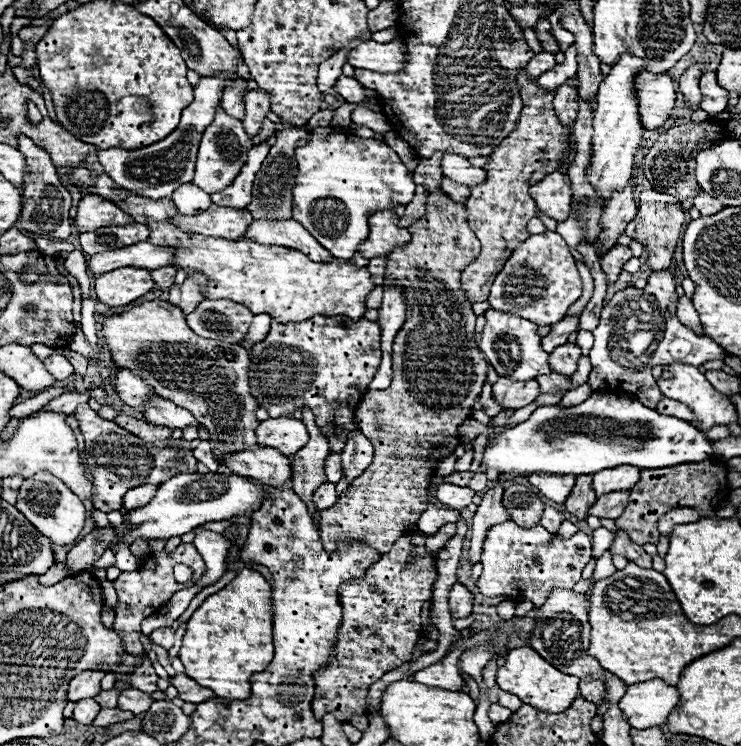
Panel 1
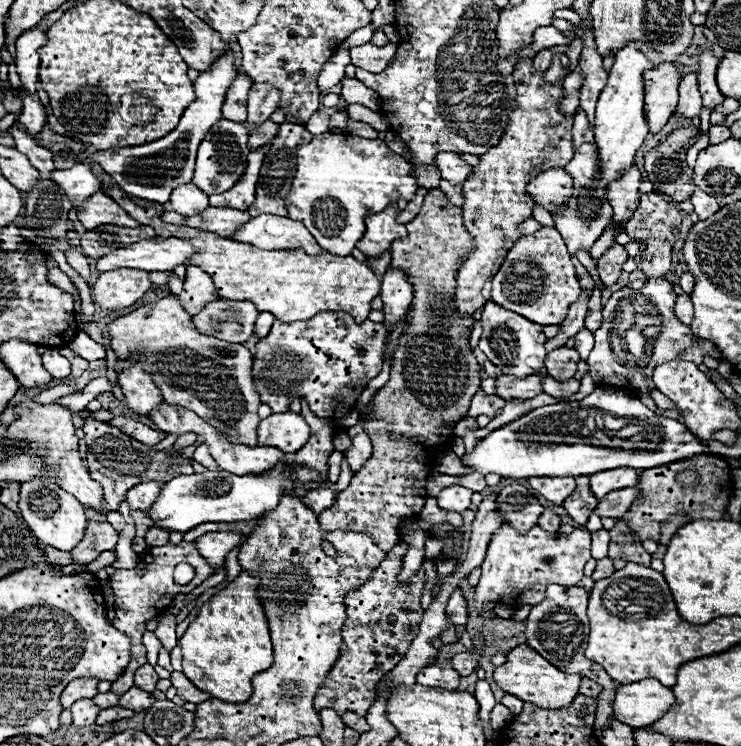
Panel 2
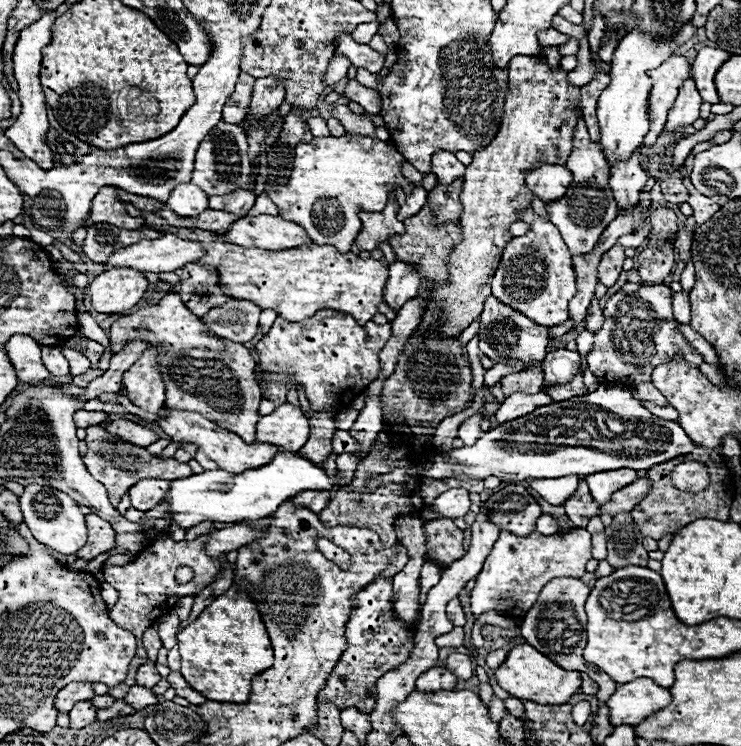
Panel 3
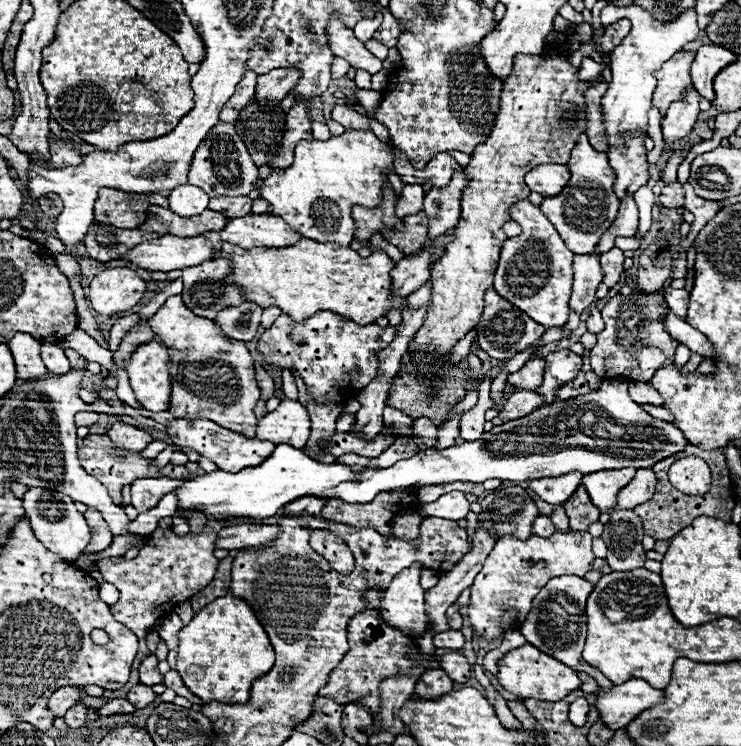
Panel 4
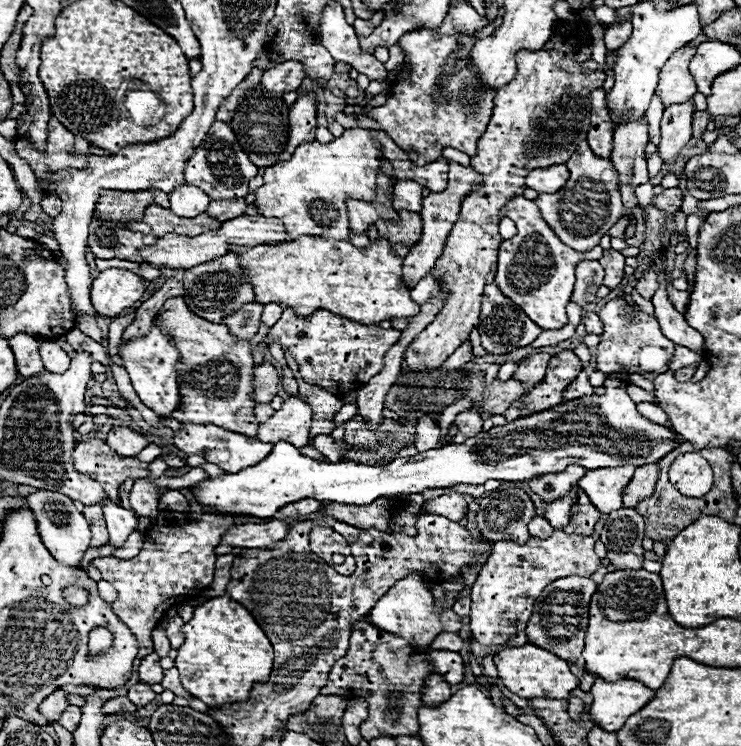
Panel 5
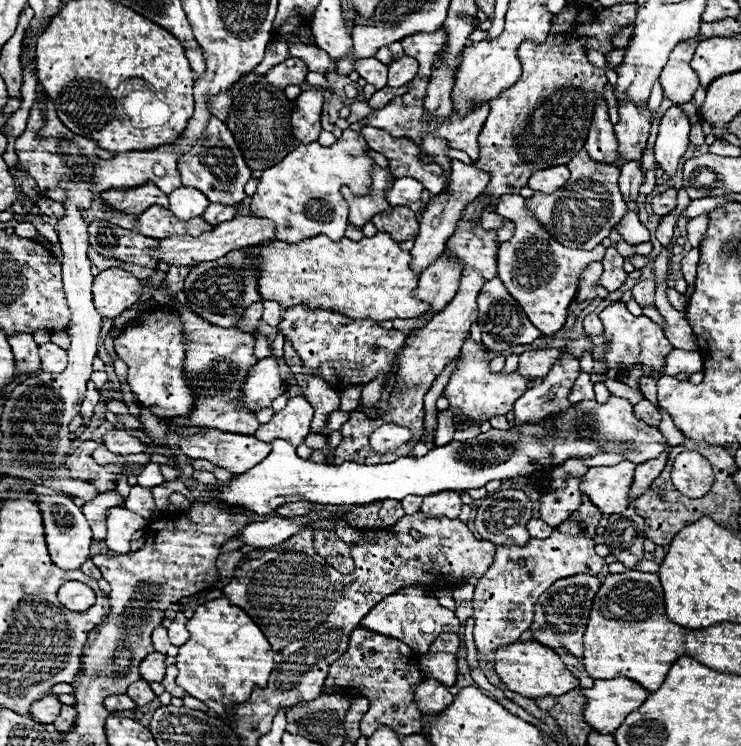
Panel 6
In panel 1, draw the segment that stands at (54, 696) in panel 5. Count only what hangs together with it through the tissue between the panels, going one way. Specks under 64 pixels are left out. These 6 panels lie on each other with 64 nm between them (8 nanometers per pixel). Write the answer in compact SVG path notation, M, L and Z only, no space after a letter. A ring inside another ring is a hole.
M88 670L84 674L78 674L76 678L72 678L70 686L68 686L68 702L76 702L76 700L82 700L82 698L94 698L98 696L102 690L100 690L100 680L104 678L104 672L102 670Z

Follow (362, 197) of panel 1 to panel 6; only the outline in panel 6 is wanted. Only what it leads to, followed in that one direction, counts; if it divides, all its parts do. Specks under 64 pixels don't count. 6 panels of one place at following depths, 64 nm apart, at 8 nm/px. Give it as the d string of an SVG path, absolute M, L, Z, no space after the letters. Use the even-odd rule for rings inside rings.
M346 130L342 138L330 148L324 148L318 142L300 144L280 164L264 170L262 174L264 178L260 176L258 190L252 196L250 210L258 218L266 218L274 222L278 240L298 244L316 234L328 234L328 238L344 238L344 230L348 224L348 212L344 212L344 200L340 194L340 186L348 186L350 190L356 190L356 194L364 194L364 190L368 190L368 182L370 182L368 170L372 170L372 158L366 152L368 152L368 146L366 146L364 136L354 130Z

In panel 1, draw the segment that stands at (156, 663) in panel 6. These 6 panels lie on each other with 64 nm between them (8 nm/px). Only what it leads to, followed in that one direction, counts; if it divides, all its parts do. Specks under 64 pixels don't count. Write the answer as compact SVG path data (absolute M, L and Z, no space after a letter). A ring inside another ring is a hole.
M144 660L142 666L138 666L132 672L132 686L140 688L140 690L144 690L148 694L152 694L156 690L156 680L158 680L158 676L156 676L150 660Z

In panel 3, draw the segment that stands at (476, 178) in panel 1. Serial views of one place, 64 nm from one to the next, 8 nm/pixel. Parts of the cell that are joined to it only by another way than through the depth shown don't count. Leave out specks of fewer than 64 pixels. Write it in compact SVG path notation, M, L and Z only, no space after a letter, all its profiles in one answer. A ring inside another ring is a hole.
M438 152L432 156L432 174L436 174L438 184L450 184L456 178L464 176L466 166L456 160L452 152Z

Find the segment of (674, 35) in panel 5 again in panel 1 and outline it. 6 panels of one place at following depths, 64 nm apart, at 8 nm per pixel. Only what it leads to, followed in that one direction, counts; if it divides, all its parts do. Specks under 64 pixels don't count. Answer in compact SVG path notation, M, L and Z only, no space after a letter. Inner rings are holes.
M622 54L618 62L612 66L600 90L596 94L596 110L594 110L594 138L592 138L592 166L588 168L588 180L600 192L600 198L606 202L612 190L622 190L632 174L634 154L642 140L642 122L638 114L638 98L634 90L636 74L644 66L644 60L634 54Z

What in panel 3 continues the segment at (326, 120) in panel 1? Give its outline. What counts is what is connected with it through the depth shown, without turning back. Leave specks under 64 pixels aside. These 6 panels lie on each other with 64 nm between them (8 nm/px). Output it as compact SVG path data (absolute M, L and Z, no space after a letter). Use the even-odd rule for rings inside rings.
M318 116L318 118L308 118L308 126L310 126L310 132L312 132L316 138L330 136L330 130L328 130L326 120L324 120L322 116Z

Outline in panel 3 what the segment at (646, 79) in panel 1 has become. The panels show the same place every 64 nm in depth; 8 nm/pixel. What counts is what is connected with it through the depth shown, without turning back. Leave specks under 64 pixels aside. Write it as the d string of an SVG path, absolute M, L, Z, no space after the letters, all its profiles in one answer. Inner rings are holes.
M672 56L648 74L654 78L654 86L650 94L650 132L644 146L652 146L662 132L666 114L678 96L678 88L690 78L690 62L684 56Z

